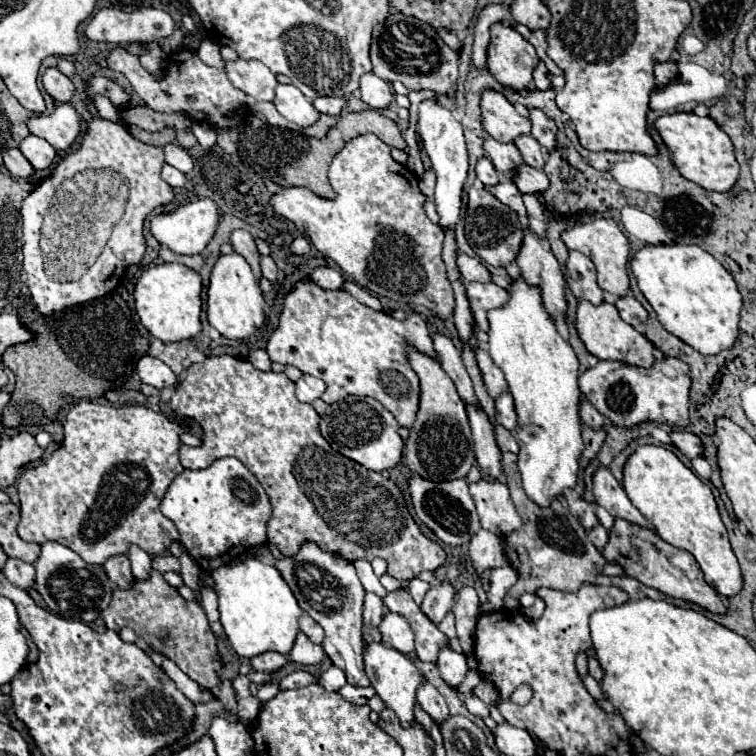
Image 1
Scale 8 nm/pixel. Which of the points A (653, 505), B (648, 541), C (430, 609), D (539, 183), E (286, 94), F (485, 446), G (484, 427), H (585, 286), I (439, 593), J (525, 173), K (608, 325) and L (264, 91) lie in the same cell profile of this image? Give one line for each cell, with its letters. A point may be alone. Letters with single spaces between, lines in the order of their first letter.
A
B
C I
D J
E
F G
H
K
L

